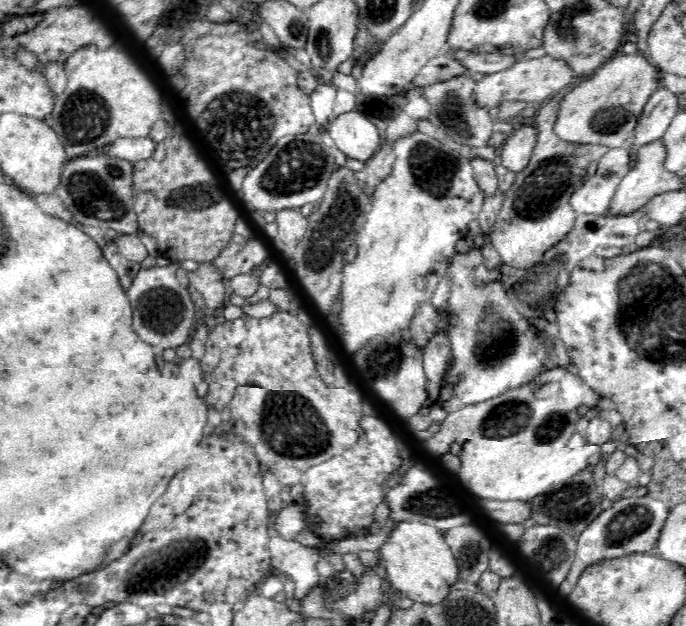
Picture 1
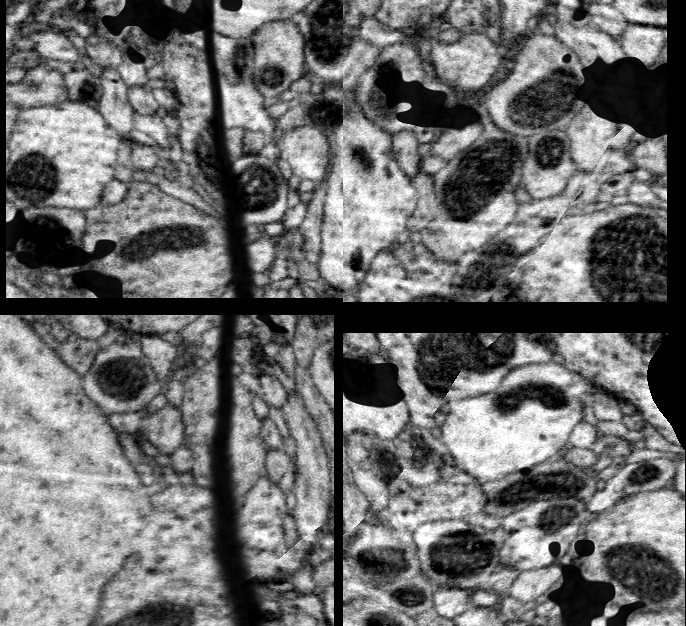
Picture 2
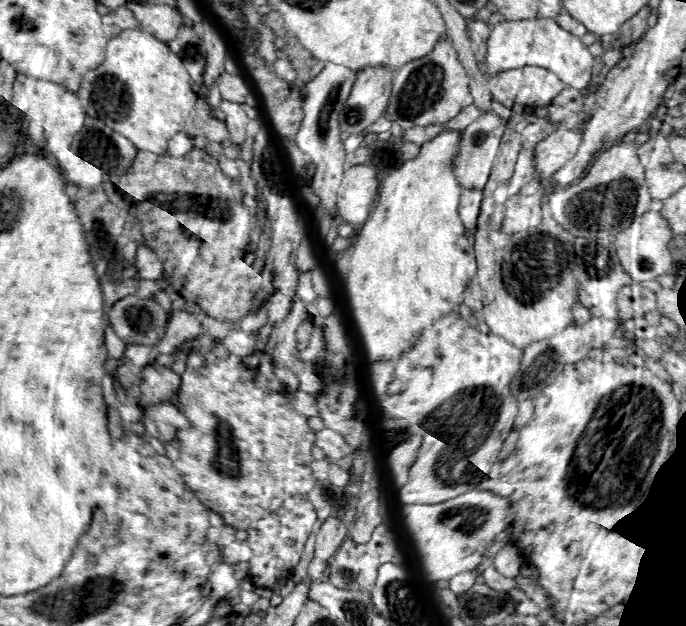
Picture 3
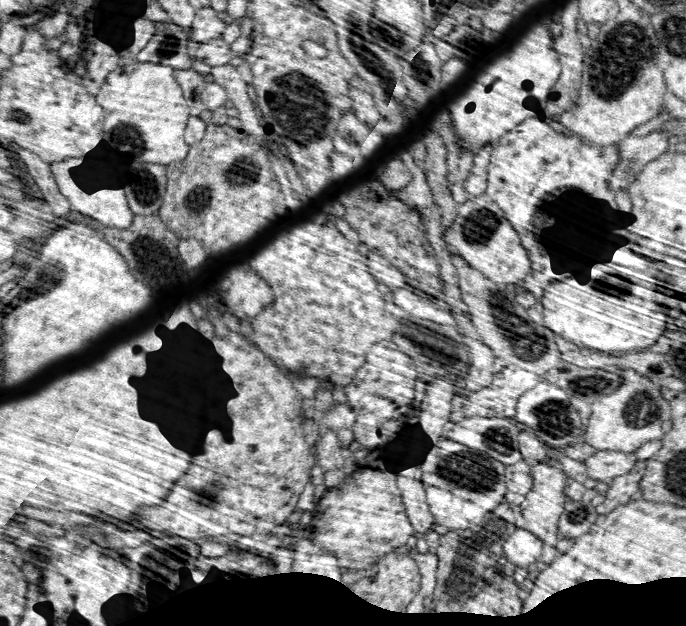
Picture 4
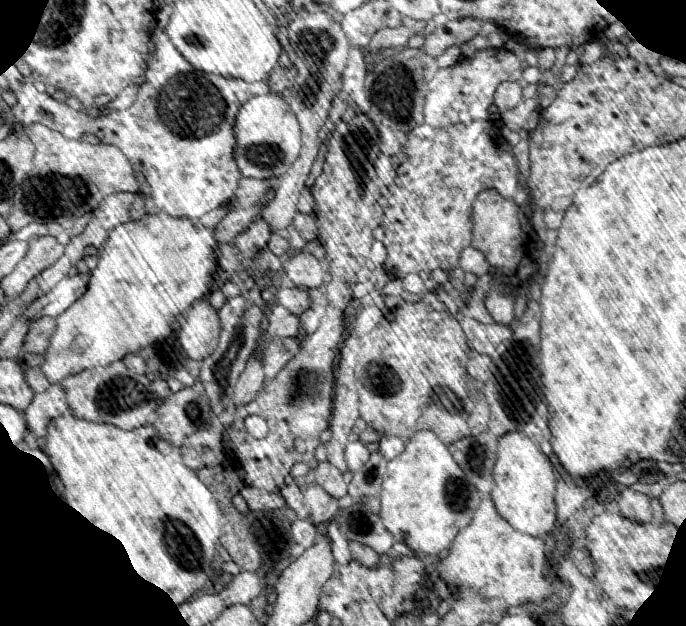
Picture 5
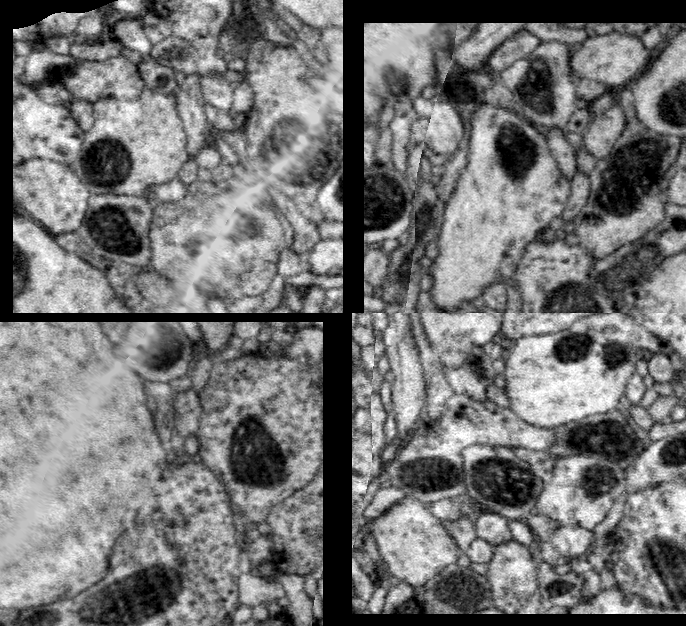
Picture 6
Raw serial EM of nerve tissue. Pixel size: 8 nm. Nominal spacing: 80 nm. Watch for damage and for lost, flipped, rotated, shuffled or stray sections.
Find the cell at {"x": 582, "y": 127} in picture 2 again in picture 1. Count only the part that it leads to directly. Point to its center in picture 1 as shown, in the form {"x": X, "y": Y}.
{"x": 646, "y": 180}

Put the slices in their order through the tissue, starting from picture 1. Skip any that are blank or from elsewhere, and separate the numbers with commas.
1, 6, 2, 3, 4, 5

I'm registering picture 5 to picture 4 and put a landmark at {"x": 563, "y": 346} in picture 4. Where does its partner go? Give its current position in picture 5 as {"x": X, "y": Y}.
{"x": 290, "y": 32}

